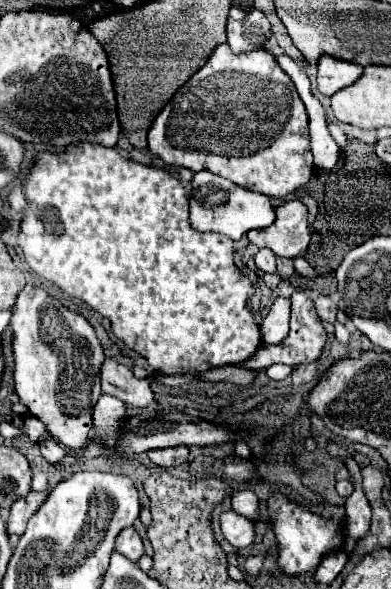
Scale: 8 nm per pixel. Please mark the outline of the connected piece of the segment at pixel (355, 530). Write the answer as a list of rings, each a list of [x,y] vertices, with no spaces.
[[[352,460],[350,464],[346,464],[346,468],[350,470],[352,474],[352,484],[354,484],[354,494],[352,498],[348,498],[346,502],[346,532],[352,540],[360,542],[366,534],[368,534],[368,526],[370,526],[370,518],[372,518],[372,512],[370,512],[370,504],[368,500],[364,498],[362,494],[362,476],[360,476],[360,468],[358,464]]]

